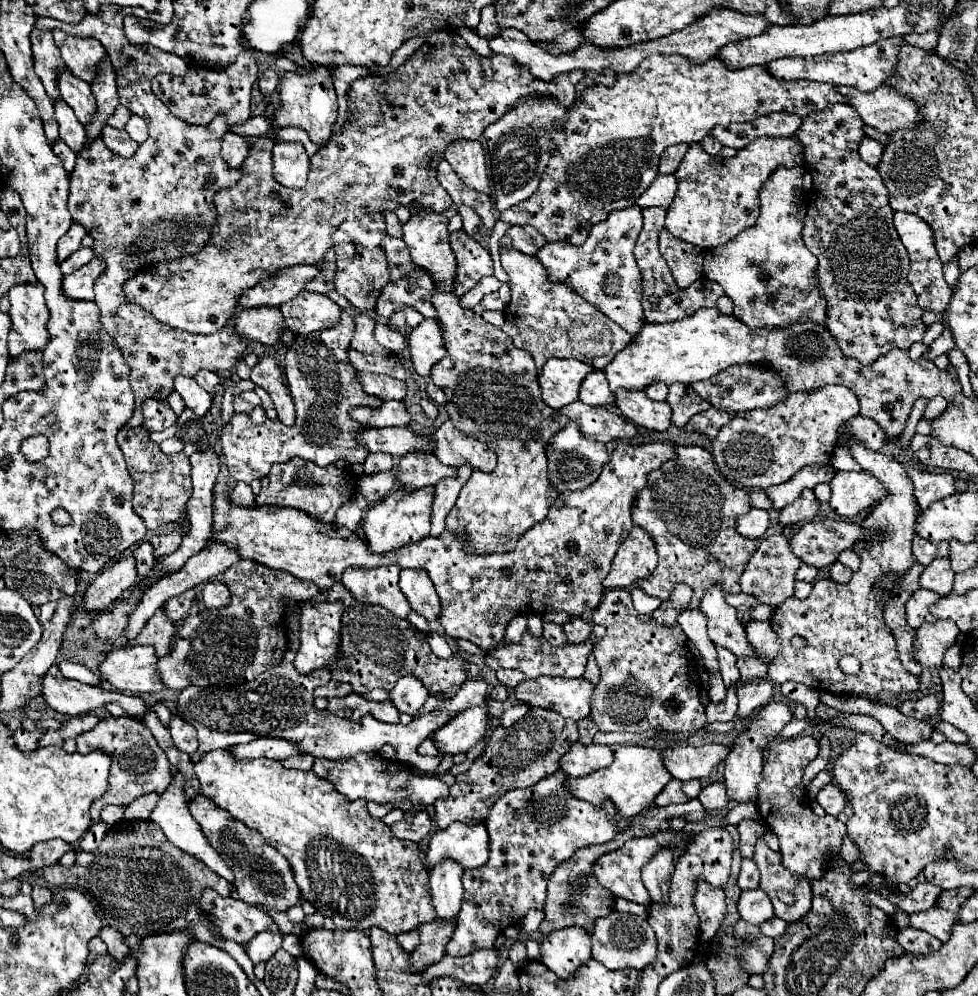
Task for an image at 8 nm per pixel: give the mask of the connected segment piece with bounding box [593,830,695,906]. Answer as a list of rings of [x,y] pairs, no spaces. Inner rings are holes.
[[[672,831],[659,832],[657,836],[647,836],[647,838],[631,838],[625,842],[623,848],[619,850],[613,850],[603,854],[600,858],[595,860],[593,864],[593,874],[597,876],[597,880],[609,888],[613,892],[613,896],[617,898],[627,898],[627,900],[633,900],[633,902],[639,902],[645,906],[645,902],[649,902],[649,894],[641,882],[641,868],[647,860],[653,858],[653,854],[657,852],[657,848],[661,846],[680,847],[686,848],[687,842],[693,838],[695,834],[685,834],[684,831]],[[631,842],[635,842],[635,854],[631,854]]]

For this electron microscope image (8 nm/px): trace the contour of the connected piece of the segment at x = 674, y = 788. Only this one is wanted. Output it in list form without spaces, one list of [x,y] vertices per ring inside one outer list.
[[[673,780],[669,782],[663,792],[655,798],[655,804],[657,806],[669,806],[669,804],[681,804],[681,802],[687,802],[689,798],[685,796],[685,792],[681,790],[681,782],[679,780]]]

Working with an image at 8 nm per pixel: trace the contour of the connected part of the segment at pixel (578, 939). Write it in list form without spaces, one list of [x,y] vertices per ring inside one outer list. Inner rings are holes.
[[[583,928],[551,932],[541,944],[541,962],[559,978],[571,978],[587,960],[591,960],[591,934]]]

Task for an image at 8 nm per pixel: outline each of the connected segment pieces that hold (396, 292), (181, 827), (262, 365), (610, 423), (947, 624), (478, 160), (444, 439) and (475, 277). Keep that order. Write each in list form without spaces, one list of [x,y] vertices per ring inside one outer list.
[[[385,234],[383,248],[385,248],[385,254],[387,254],[389,268],[391,268],[391,278],[389,278],[387,286],[383,288],[383,294],[377,300],[377,308],[375,308],[377,316],[387,320],[395,310],[401,310],[401,306],[405,304],[405,306],[417,308],[425,318],[437,318],[437,310],[431,302],[431,298],[435,294],[435,282],[431,280],[431,274],[427,274],[427,270],[423,270],[421,266],[409,262],[411,254],[407,252],[407,244],[403,242],[403,238],[393,238],[393,236]]]
[[[175,774],[175,786],[171,786],[171,790],[163,792],[163,798],[159,800],[159,806],[151,812],[151,820],[163,828],[165,836],[167,836],[177,848],[181,848],[181,850],[193,854],[195,858],[199,858],[201,862],[205,862],[213,872],[217,872],[217,874],[223,876],[225,880],[233,882],[231,868],[229,868],[229,866],[219,858],[219,854],[211,848],[211,844],[207,842],[207,838],[205,838],[203,832],[199,830],[197,822],[191,818],[191,814],[189,814],[189,810],[187,810],[187,800],[185,800],[185,796],[183,796],[183,776],[181,776],[181,774]]]
[[[269,350],[257,362],[257,366],[251,368],[251,380],[269,392],[269,396],[273,398],[275,408],[279,412],[279,420],[283,424],[291,426],[295,422],[295,404],[293,404],[293,400],[289,396],[289,388],[285,384],[281,360],[273,350]]]
[[[581,400],[573,402],[571,406],[561,408],[559,412],[569,416],[573,422],[579,422],[581,430],[583,430],[583,434],[587,434],[587,438],[595,438],[599,442],[633,438],[637,434],[637,428],[623,416],[615,414],[609,408],[583,404]]]
[[[937,620],[933,624],[917,628],[917,652],[915,658],[927,668],[941,668],[943,656],[949,646],[955,644],[959,628],[951,620]]]
[[[477,140],[453,142],[453,146],[445,150],[445,160],[469,188],[483,194],[491,194],[485,152]]]
[[[451,420],[441,424],[433,434],[433,454],[447,466],[461,466],[469,462],[473,468],[491,472],[497,464],[495,452],[473,436],[459,432]]]
[[[465,230],[451,234],[451,246],[457,258],[457,276],[453,282],[455,296],[467,294],[483,276],[493,276],[493,260],[477,240]]]

